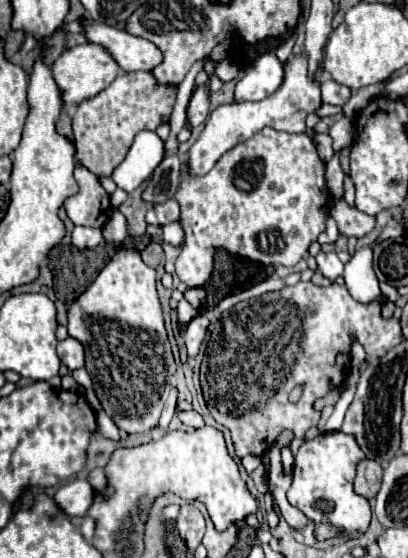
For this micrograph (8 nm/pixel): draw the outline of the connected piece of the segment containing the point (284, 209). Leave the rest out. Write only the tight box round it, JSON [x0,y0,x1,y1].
[175,127,329,287]

